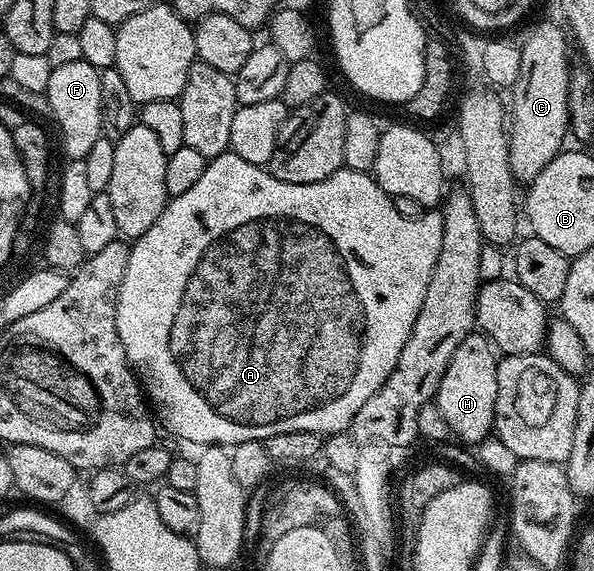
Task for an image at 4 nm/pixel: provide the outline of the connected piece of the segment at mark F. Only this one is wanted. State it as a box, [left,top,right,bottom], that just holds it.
[45,61,102,160]

